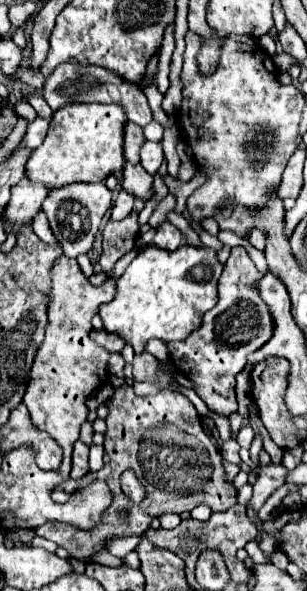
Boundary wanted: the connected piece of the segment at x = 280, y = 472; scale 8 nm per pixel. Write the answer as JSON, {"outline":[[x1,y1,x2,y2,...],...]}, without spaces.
{"outline":[[272,463,272,465,262,467,260,477,258,477,256,483,254,483,254,493,252,493,250,505,252,505,254,509,260,509,260,507,266,503,266,499,268,499,278,487,282,487,282,485,286,483,286,477,288,477,288,469,286,469,282,463,278,463,278,465]]}

